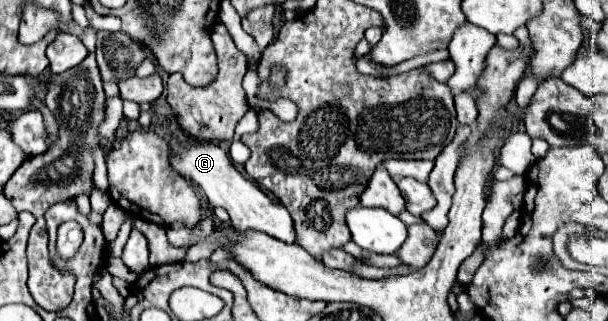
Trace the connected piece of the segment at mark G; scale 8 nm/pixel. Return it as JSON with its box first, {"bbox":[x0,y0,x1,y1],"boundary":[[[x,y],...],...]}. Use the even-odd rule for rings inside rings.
{"bbox":[169,140,295,244],"boundary":[[[189,140],[187,146],[181,146],[181,142],[179,142],[177,146],[173,146],[169,150],[169,164],[179,176],[197,184],[209,198],[211,206],[223,206],[229,212],[231,226],[235,226],[237,230],[241,230],[241,232],[243,230],[259,230],[259,232],[265,232],[287,244],[295,242],[295,236],[293,236],[295,230],[293,230],[293,220],[291,220],[289,212],[279,202],[273,202],[251,180],[243,178],[231,164],[227,152],[217,142]]]}

